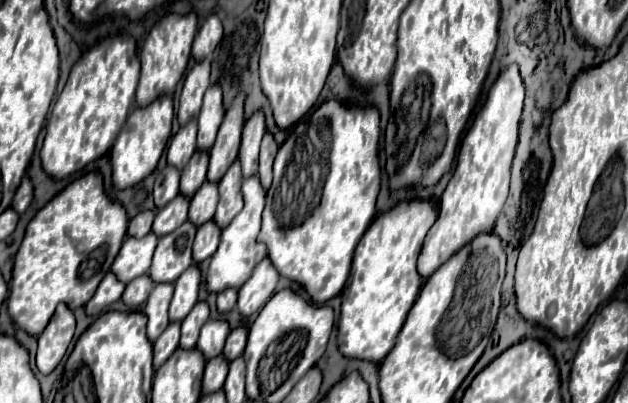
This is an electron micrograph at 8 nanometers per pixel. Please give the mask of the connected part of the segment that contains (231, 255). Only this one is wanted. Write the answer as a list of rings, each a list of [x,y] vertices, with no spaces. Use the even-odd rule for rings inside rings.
[[[257,175],[243,181],[241,195],[245,199],[245,207],[231,221],[231,225],[221,231],[219,249],[211,257],[211,265],[209,265],[209,271],[207,271],[207,279],[205,279],[207,291],[215,293],[215,295],[225,291],[225,289],[237,289],[239,291],[243,287],[243,281],[247,281],[247,277],[251,277],[255,265],[259,265],[259,261],[263,261],[263,257],[267,257],[267,247],[257,241],[259,229],[261,229],[261,213],[263,213],[263,207],[265,207],[265,189],[259,185]]]

